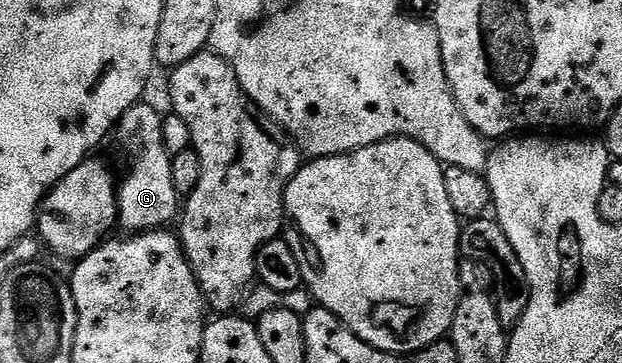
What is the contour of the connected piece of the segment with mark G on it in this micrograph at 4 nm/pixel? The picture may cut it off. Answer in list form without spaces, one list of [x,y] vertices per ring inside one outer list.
[[[137,102],[124,111],[124,116],[118,121],[118,132],[128,143],[132,151],[132,165],[119,181],[116,190],[116,210],[118,224],[129,233],[135,234],[147,230],[160,230],[178,216],[178,189],[172,180],[172,162],[170,153],[164,149],[162,138],[162,116],[156,113],[145,102]]]

